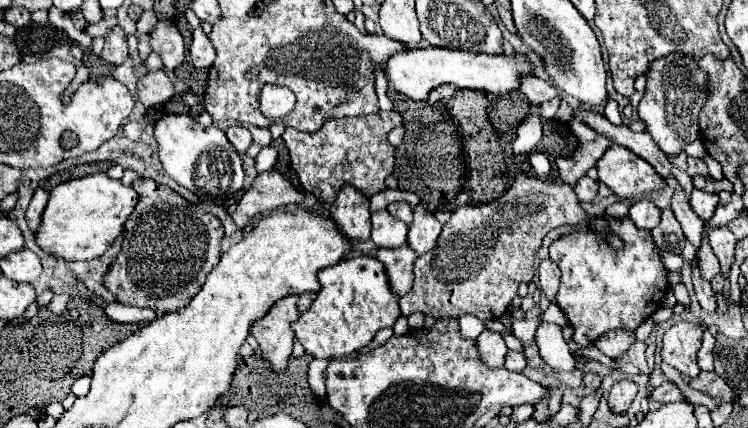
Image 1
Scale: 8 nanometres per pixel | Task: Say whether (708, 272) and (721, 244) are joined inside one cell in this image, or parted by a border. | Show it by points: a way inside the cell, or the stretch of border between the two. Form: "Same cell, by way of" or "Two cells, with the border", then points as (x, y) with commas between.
Two cells, with the border (708, 239), (708, 243), (710, 244), (710, 247), (712, 247), (712, 251), (714, 251), (714, 253), (718, 256), (721, 265), (721, 274)

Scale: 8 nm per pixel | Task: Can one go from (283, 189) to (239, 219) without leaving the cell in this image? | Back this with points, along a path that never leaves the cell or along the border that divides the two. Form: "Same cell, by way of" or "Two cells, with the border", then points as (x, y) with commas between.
Same cell, by way of (239, 215)

